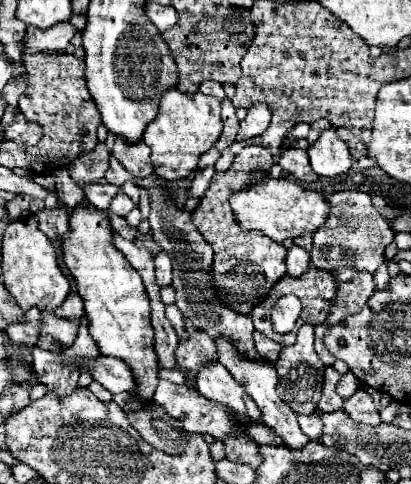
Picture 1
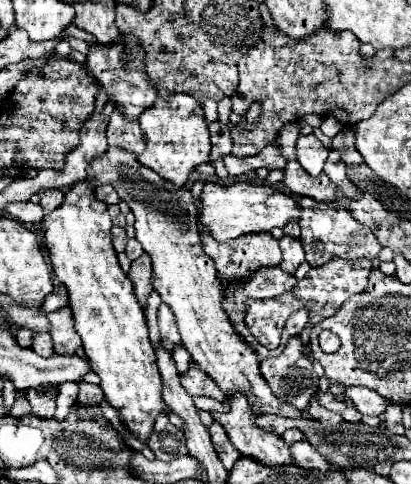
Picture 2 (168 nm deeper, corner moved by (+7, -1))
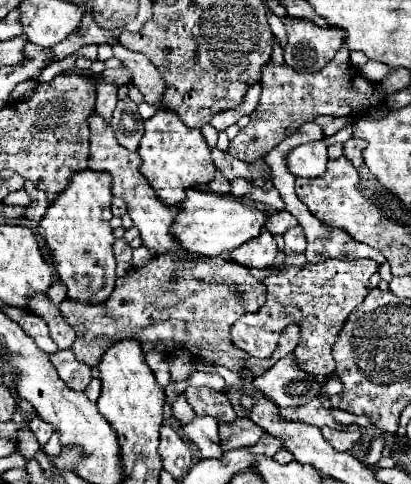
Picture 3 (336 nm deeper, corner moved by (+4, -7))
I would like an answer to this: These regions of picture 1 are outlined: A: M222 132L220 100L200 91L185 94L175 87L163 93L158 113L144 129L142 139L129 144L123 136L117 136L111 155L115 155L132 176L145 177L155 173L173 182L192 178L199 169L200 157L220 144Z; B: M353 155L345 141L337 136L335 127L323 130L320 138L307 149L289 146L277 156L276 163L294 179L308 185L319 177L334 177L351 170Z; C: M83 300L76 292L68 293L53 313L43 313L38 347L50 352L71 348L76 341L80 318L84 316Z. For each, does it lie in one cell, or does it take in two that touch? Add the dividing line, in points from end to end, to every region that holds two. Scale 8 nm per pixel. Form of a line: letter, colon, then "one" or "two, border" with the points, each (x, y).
A: two, border (143, 138), (143, 141), (150, 150), (149, 159), (154, 172)
B: two, border (307, 149), (309, 166), (318, 177)
C: two, border (53, 313), (60, 317), (75, 317), (78, 319)

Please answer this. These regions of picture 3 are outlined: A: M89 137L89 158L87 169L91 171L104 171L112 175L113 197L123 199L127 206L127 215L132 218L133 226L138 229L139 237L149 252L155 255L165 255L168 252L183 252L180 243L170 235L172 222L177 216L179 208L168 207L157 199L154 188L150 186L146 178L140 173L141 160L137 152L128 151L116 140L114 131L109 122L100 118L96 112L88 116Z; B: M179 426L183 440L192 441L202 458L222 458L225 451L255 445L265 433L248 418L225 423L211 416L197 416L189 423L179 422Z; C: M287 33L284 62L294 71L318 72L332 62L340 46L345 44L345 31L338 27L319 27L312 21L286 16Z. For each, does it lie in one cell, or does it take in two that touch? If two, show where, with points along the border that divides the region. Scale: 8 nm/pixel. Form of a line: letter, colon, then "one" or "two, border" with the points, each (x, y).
A: one
B: two, border (219, 421), (217, 423), (219, 444), (224, 452)
C: one

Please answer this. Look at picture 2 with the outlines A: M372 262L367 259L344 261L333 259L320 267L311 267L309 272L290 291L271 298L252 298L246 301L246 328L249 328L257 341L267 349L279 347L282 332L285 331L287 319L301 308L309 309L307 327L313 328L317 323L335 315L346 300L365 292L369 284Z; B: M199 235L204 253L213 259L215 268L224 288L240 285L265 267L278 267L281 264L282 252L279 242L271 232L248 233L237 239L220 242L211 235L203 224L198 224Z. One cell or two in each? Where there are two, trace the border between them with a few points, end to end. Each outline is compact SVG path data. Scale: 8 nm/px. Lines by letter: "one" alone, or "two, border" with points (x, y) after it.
A: one
B: one

